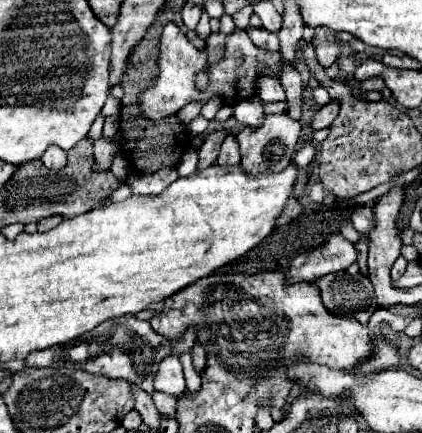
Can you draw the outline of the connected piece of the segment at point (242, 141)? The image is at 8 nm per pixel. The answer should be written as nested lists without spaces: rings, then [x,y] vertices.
[[[269,114],[259,128],[243,128],[237,134],[237,142],[241,146],[241,164],[247,172],[279,172],[283,170],[295,156],[295,144],[299,140],[301,124],[293,120],[289,114]]]

